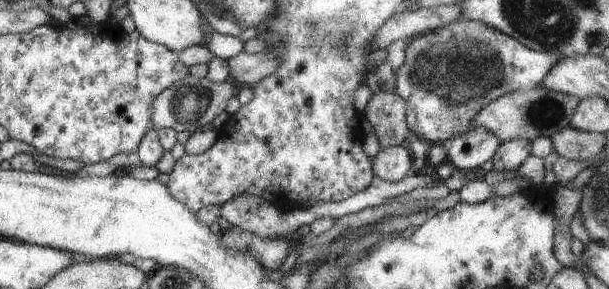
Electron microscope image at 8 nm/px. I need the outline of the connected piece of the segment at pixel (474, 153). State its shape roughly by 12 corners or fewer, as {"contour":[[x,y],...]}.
{"contour":[[473,126],[446,144],[445,163],[472,171],[493,159],[502,141]]}

